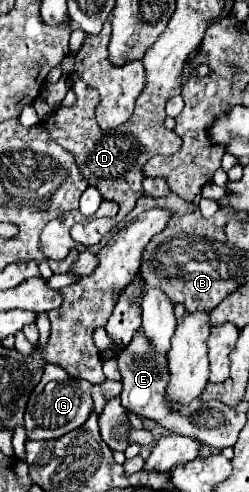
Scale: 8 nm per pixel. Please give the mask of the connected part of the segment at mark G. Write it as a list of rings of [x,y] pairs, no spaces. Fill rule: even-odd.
[[[45,365],[45,373],[41,383],[33,389],[27,411],[25,411],[25,429],[29,441],[47,441],[63,437],[65,433],[81,427],[93,409],[91,399],[91,385],[87,381],[71,379],[63,369],[57,365]]]

